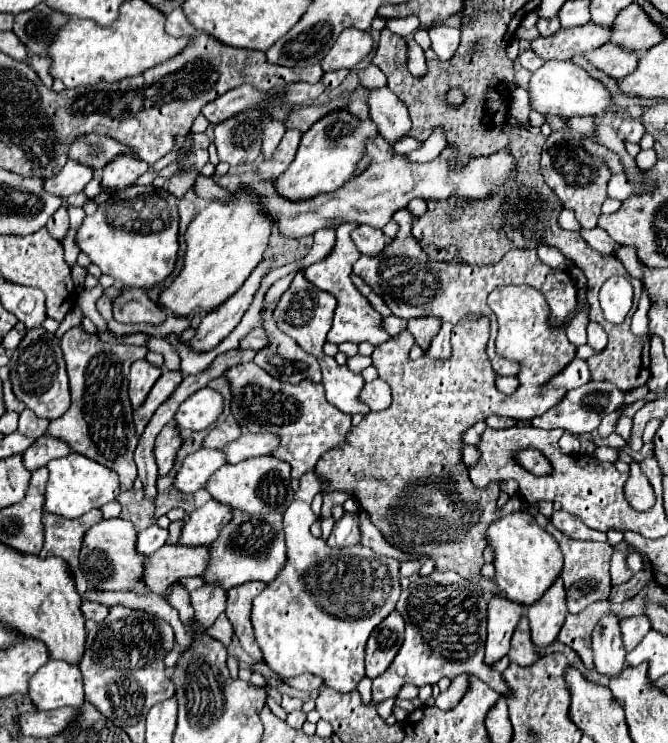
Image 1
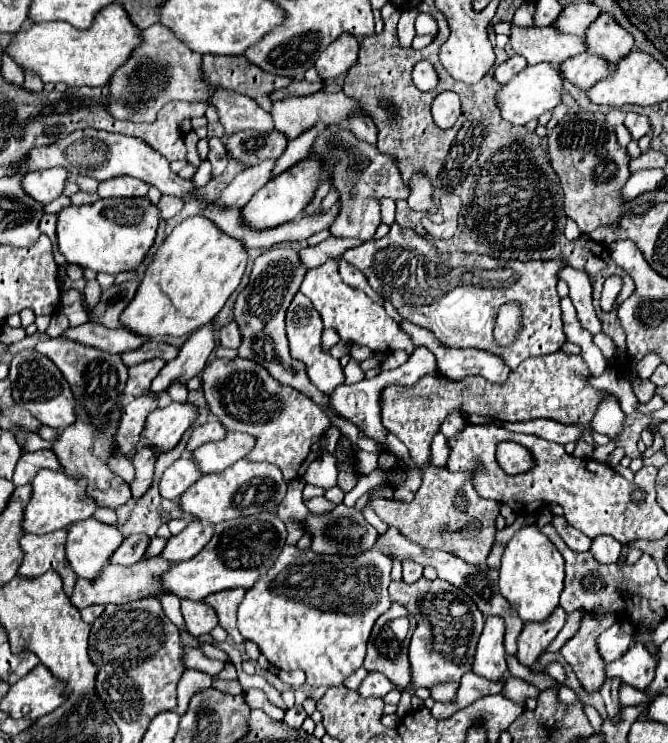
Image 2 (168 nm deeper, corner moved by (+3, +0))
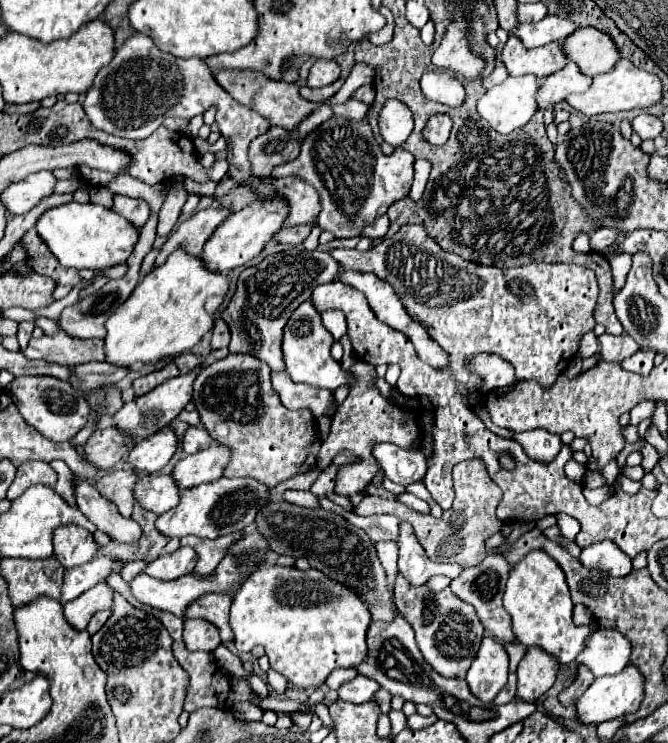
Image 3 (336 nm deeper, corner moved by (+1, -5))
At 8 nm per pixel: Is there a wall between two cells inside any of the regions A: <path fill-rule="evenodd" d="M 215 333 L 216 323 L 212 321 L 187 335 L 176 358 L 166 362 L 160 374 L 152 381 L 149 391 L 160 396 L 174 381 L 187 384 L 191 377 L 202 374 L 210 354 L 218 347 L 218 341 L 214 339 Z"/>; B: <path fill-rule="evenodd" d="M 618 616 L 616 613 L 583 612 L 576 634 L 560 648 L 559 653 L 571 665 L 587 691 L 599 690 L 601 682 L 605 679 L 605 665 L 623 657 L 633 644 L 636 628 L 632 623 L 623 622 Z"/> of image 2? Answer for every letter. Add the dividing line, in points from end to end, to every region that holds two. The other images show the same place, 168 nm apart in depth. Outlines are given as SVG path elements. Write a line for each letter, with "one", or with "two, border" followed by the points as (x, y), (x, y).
A: one
B: two, border (620, 620), (614, 622), (597, 637), (597, 650), (607, 663)

